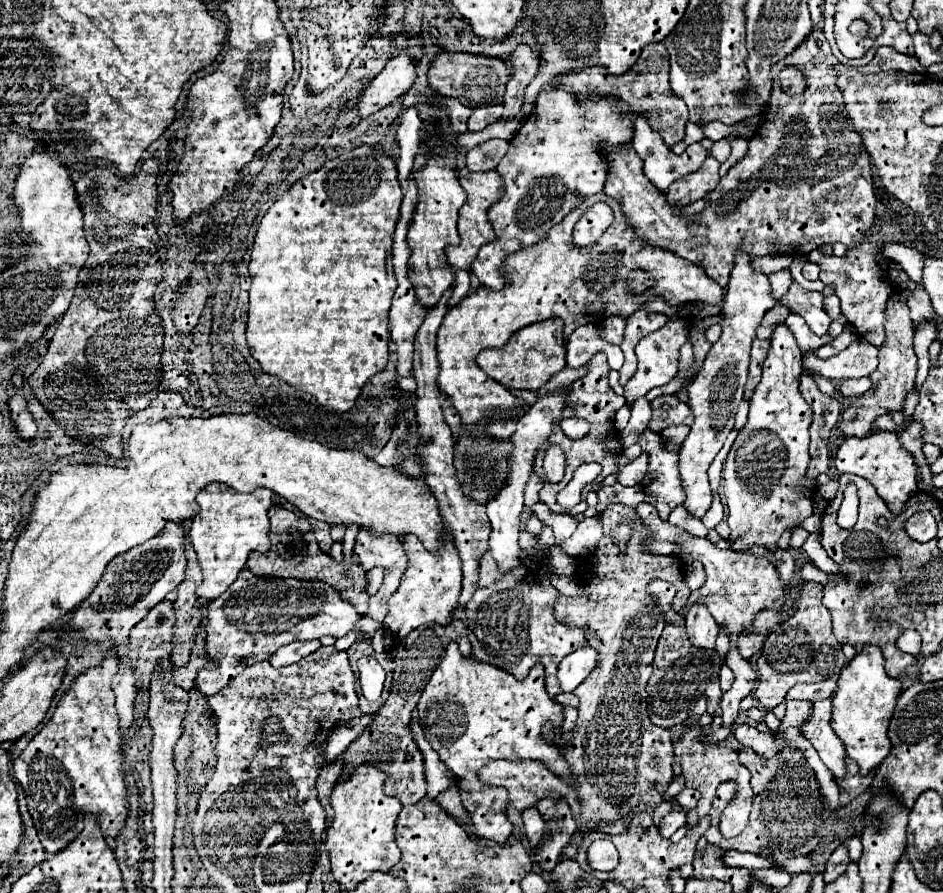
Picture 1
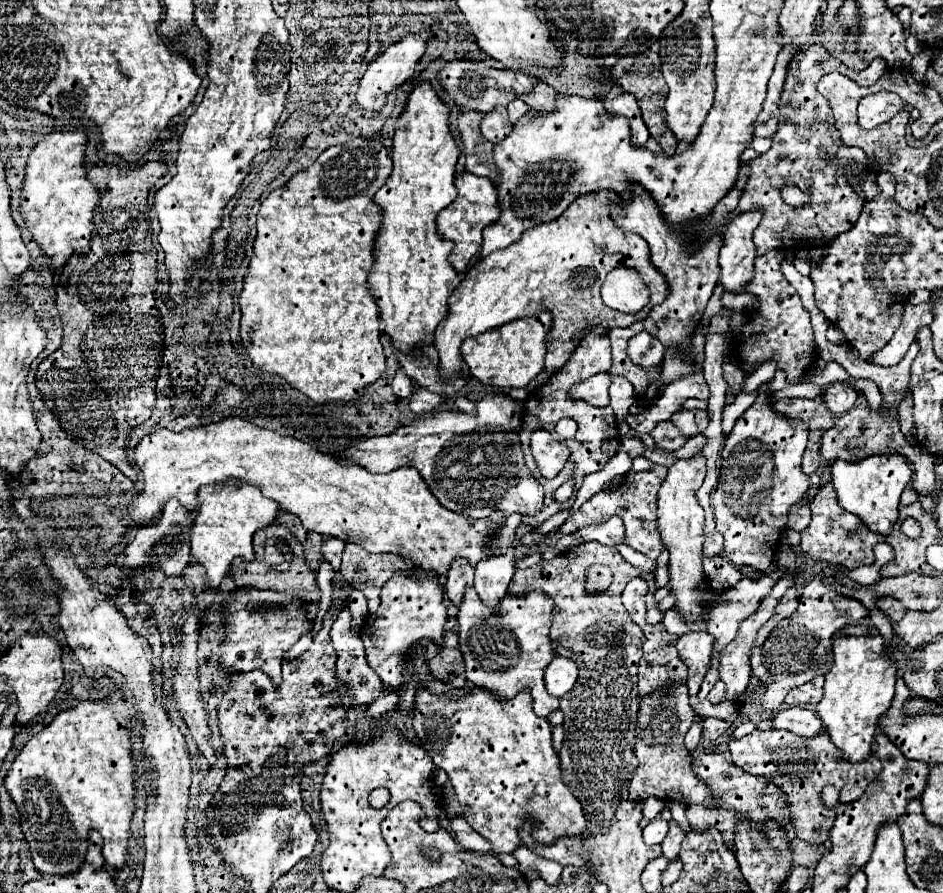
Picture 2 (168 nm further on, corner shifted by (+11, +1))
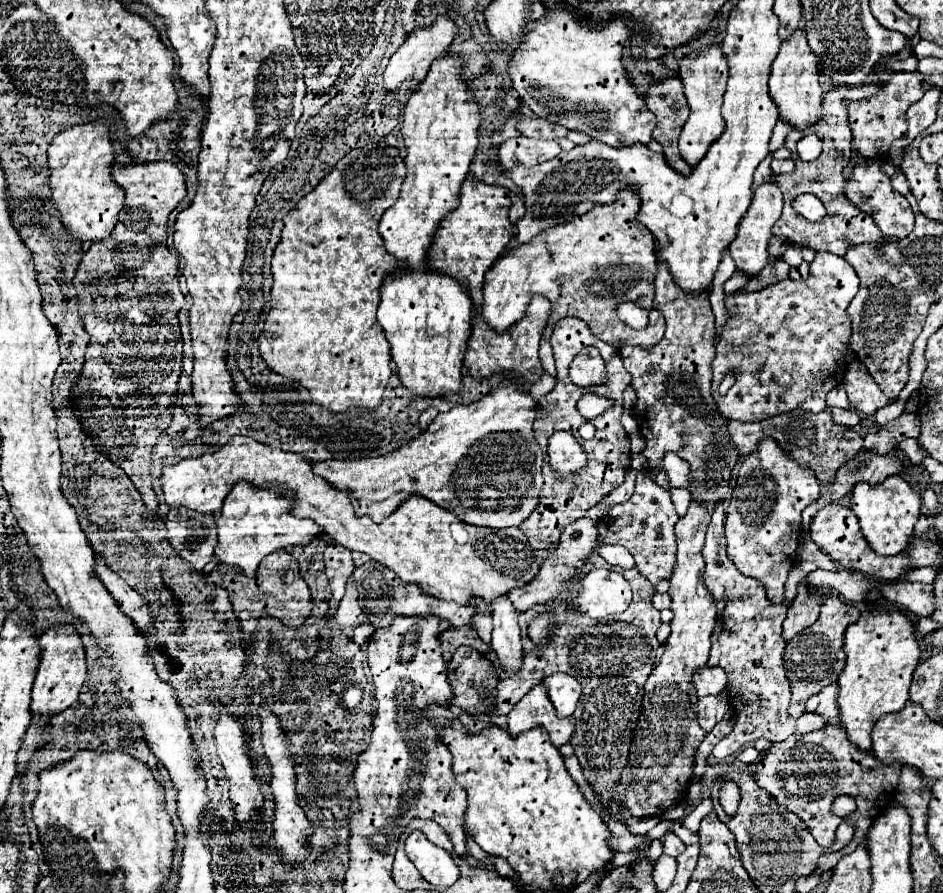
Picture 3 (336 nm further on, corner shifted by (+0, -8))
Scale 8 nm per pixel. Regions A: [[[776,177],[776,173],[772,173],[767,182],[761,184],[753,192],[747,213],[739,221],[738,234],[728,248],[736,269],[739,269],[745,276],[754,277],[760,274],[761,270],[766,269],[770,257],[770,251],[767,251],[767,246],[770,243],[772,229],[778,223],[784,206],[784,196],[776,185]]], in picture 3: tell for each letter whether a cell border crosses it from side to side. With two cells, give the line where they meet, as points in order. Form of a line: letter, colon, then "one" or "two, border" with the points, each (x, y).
A: one

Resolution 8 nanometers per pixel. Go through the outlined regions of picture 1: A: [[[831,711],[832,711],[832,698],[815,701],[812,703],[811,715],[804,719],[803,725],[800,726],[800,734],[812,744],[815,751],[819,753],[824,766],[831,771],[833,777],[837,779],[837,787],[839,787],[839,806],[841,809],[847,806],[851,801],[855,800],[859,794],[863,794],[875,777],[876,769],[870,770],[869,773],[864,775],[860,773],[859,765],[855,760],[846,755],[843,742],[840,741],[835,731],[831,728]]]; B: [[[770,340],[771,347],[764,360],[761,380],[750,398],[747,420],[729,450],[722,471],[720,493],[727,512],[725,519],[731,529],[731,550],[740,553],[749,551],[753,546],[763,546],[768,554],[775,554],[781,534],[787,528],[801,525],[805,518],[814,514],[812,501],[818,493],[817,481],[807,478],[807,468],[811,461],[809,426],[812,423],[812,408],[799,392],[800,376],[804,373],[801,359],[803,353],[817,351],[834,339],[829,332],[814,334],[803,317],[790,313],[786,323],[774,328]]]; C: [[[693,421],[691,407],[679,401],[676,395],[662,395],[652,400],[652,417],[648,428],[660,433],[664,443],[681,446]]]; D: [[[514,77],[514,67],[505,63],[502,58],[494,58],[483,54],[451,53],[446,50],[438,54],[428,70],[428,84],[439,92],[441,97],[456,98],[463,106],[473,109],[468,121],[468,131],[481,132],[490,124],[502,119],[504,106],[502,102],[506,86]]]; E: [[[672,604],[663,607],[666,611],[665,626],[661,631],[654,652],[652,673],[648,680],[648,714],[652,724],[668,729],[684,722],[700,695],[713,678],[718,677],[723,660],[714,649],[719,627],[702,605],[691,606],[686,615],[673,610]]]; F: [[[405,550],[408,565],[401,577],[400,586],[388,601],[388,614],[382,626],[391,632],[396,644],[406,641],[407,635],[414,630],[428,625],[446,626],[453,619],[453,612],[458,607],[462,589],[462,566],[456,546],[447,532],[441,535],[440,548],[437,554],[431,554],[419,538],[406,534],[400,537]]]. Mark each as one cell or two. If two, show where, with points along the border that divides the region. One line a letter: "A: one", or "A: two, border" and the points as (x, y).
A: two, border (845, 754), (843, 757), (845, 769), (838, 781)
B: two, border (786, 323), (786, 327), (802, 353)
C: two, border (689, 427), (686, 424), (672, 424), (667, 425), (659, 432)
D: two, border (501, 104), (480, 105), (473, 109)
E: two, border (684, 615), (684, 628), (690, 643), (699, 648), (713, 649)
F: one

